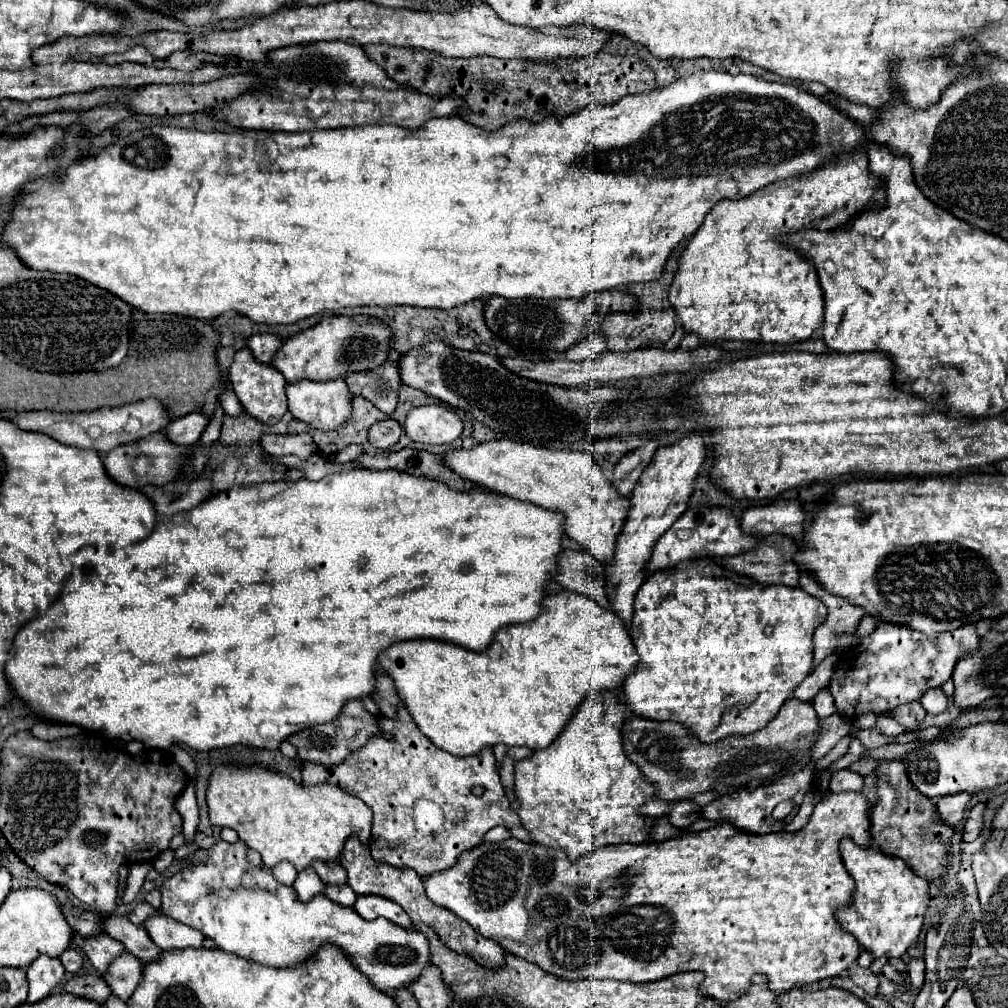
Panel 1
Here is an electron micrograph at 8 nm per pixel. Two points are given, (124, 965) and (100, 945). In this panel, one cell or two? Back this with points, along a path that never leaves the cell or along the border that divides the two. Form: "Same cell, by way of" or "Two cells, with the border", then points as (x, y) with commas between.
Two cells, with the border (103, 975), (108, 973), (110, 964), (118, 956), (122, 956), (123, 951), (125, 951)

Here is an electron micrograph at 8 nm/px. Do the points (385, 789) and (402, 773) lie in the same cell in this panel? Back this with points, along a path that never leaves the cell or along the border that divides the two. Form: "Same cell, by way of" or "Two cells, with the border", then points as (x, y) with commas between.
Same cell, by way of (392, 780)

